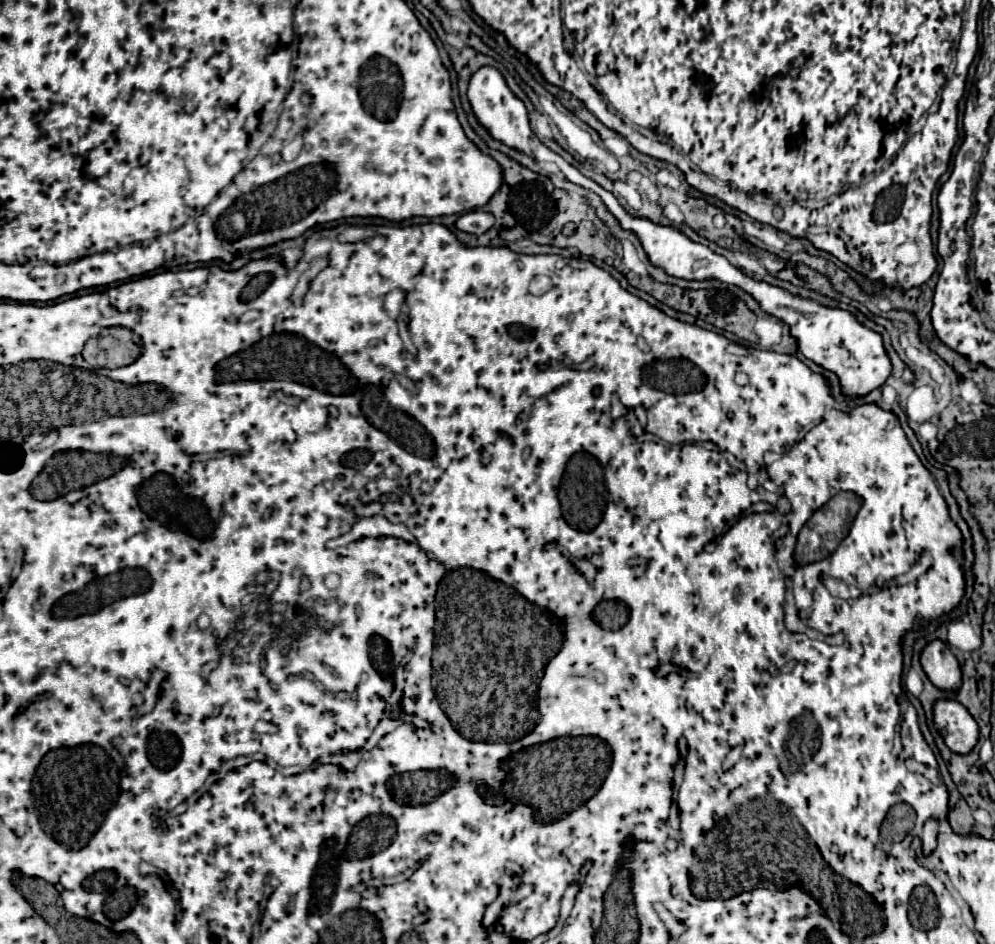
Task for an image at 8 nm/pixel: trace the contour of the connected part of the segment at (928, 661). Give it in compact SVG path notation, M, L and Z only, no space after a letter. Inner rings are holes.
M933 641L923 649L921 665L931 683L941 691L957 691L963 683L961 665L943 641Z

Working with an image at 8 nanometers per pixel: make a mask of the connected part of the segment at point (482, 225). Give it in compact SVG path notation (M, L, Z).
M471 211L459 217L459 229L475 235L481 235L485 233L485 229L491 229L493 223L495 223L495 217L485 211Z

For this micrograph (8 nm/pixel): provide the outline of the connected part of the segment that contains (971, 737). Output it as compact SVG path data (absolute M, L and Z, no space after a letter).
M941 699L935 703L935 725L945 739L945 745L959 755L967 755L979 741L979 725L971 713L953 699Z

